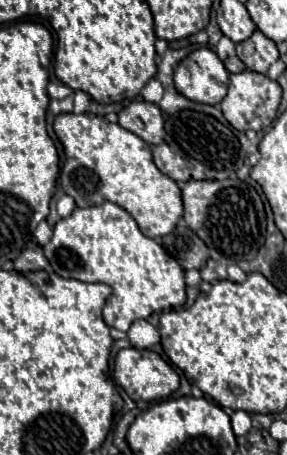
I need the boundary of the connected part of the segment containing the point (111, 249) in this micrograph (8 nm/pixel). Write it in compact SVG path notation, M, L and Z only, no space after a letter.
M118 204L76 208L54 226L54 236L44 246L52 270L62 278L84 282L104 282L112 288L112 298L104 306L104 322L110 328L128 332L134 320L154 312L180 308L186 302L184 270L152 238L144 236L134 218Z

